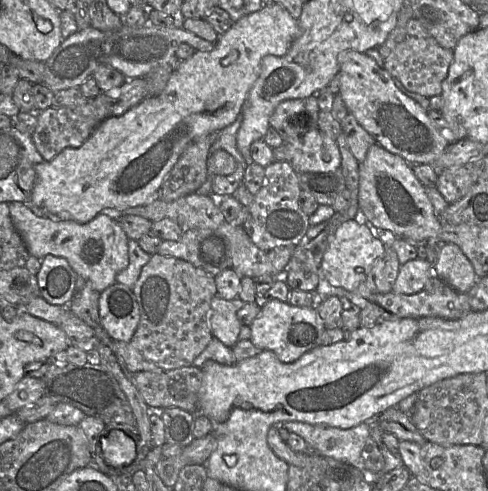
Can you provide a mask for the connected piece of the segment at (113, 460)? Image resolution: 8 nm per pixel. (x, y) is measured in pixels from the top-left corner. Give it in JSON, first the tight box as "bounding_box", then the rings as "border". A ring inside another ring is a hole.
{"bounding_box":[99,429,137,468],"border":[[[106,429],[99,437],[101,456],[110,468],[126,468],[137,456],[137,444],[125,432]]]}

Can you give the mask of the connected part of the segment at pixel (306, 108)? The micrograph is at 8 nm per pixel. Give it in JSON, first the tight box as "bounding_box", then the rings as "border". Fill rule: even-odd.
{"bounding_box":[269,95,319,143],"border":[[[315,95],[284,100],[275,108],[269,119],[269,124],[286,143],[316,129],[319,112]]]}

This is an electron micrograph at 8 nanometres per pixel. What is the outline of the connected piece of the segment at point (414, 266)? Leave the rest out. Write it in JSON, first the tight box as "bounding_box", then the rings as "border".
{"bounding_box":[393,260,434,295],"border":[[[410,260],[400,266],[393,291],[399,294],[412,295],[422,291],[434,270],[426,260]]]}

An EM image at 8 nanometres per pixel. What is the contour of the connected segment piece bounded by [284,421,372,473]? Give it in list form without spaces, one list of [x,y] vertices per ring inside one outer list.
[[[296,421],[286,422],[284,427],[289,433],[301,436],[309,445],[310,450],[318,455],[372,473],[365,468],[361,458],[361,452],[370,436],[368,422],[363,422],[349,429]]]

